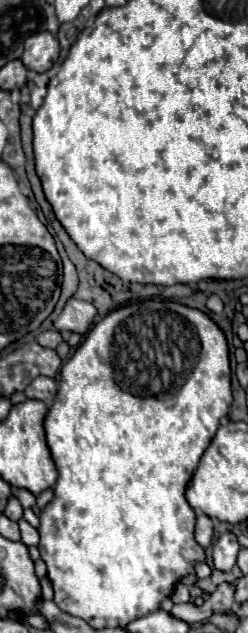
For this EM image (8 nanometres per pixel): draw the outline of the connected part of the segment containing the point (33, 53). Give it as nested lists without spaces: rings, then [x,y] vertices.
[[[42,31],[42,33],[36,33],[36,35],[30,35],[26,41],[24,41],[24,55],[22,55],[22,63],[36,71],[36,73],[42,73],[42,71],[48,71],[54,61],[58,61],[60,57],[60,45],[58,45],[58,39],[48,33],[48,31]]]

